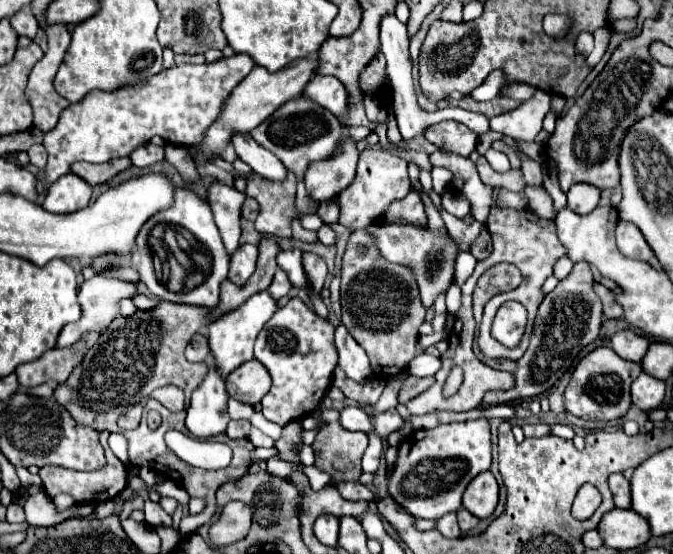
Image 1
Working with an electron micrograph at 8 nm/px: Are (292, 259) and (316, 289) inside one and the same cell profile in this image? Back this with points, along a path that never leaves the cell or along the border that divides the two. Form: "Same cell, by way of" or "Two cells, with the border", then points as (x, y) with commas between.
Two cells, with the border (303, 253), (302, 267), (304, 268), (304, 273), (306, 273), (308, 286), (307, 291)

